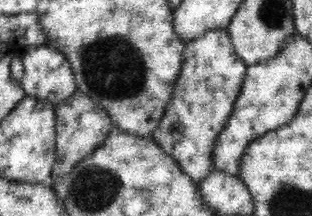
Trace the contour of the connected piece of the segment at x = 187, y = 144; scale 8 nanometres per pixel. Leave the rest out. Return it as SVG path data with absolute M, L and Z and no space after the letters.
M211 29L186 41L180 76L152 137L198 185L217 170L213 152L241 93L247 68L248 65L237 55L226 29Z

